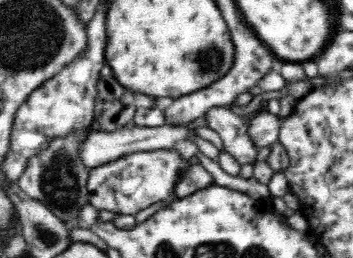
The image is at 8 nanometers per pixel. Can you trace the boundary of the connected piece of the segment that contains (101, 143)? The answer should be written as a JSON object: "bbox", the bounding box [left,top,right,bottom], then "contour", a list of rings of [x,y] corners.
{"bbox":[80,124,197,170],"contour":[[[135,124],[127,125],[114,132],[91,131],[88,139],[83,143],[80,149],[80,157],[84,165],[90,170],[98,166],[106,165],[123,158],[124,156],[135,154],[136,152],[151,152],[151,150],[175,149],[179,140],[192,140],[197,135],[195,130],[188,130],[185,127],[174,126],[156,126],[156,128],[148,128],[148,126],[137,126]]]}

